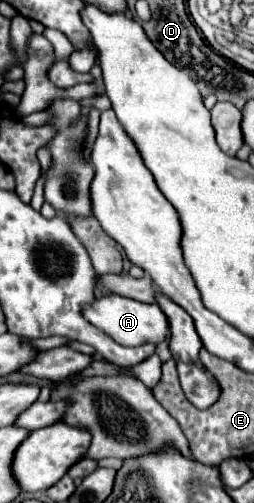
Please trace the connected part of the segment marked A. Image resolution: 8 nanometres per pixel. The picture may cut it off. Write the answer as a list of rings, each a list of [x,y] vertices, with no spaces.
[[[116,294],[102,296],[102,298],[94,300],[92,304],[82,306],[82,316],[122,346],[140,346],[140,344],[146,344],[146,342],[158,344],[168,334],[168,318],[160,310],[160,306],[144,304],[144,302],[124,298],[124,296],[116,296]]]

